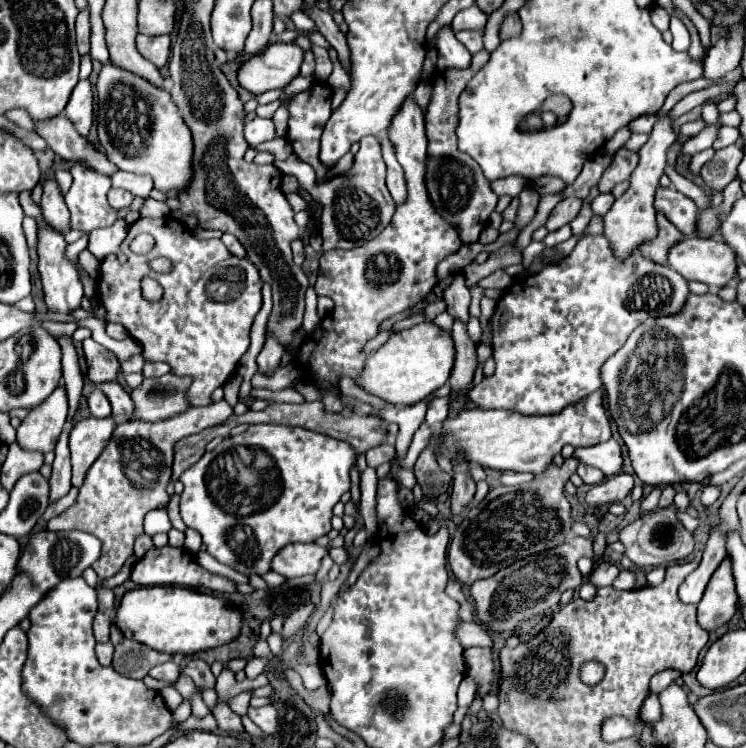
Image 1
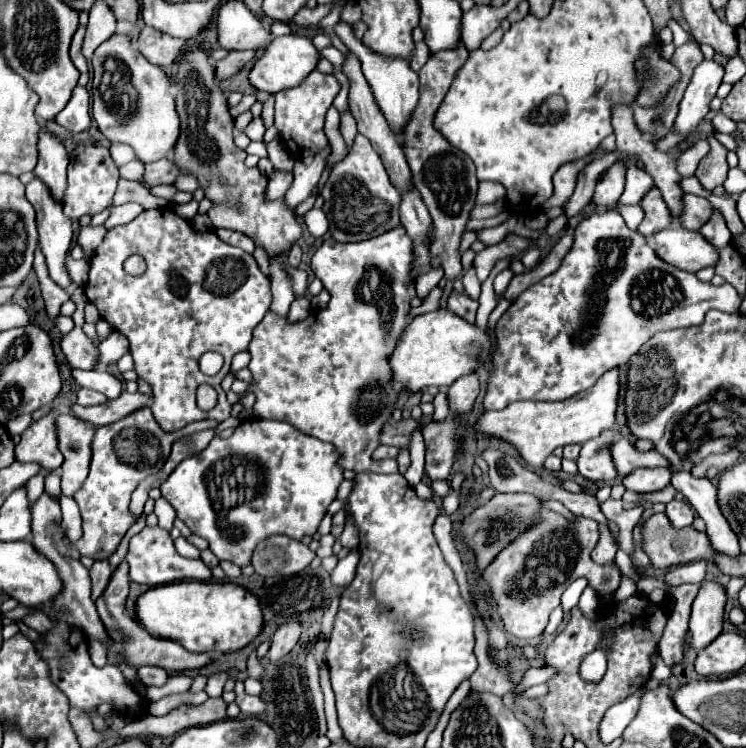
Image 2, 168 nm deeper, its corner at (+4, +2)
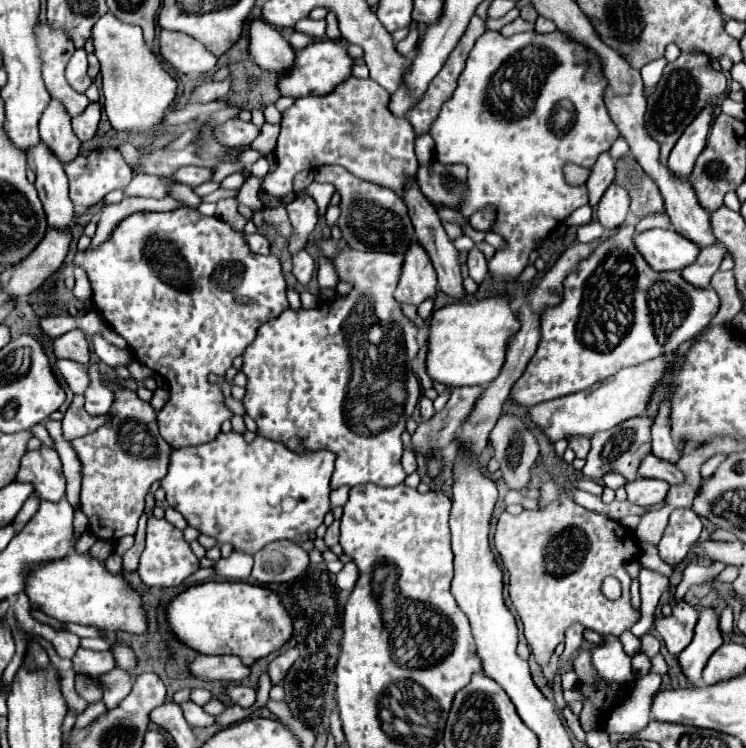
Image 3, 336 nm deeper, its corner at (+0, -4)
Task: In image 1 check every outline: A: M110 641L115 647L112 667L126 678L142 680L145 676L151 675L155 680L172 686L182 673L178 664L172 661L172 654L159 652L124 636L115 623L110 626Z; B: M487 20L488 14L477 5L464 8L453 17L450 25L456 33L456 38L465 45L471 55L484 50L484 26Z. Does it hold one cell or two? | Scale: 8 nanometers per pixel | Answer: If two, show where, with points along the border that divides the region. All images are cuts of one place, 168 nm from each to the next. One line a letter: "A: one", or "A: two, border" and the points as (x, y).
A: two, border (171, 661), (155, 665), (148, 674)
B: two, border (483, 29), (462, 28), (456, 33)

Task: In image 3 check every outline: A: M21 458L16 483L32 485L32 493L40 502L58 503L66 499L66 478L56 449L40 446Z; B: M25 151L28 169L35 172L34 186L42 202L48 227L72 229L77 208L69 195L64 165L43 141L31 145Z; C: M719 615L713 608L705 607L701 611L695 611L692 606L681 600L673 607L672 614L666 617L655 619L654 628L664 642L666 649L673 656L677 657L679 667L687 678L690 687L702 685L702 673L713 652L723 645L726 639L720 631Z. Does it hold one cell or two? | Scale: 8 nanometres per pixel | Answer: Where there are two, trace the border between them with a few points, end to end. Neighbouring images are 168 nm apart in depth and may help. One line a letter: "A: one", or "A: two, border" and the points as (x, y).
A: one
B: one
C: two, border (698, 611), (692, 639), (677, 656)

